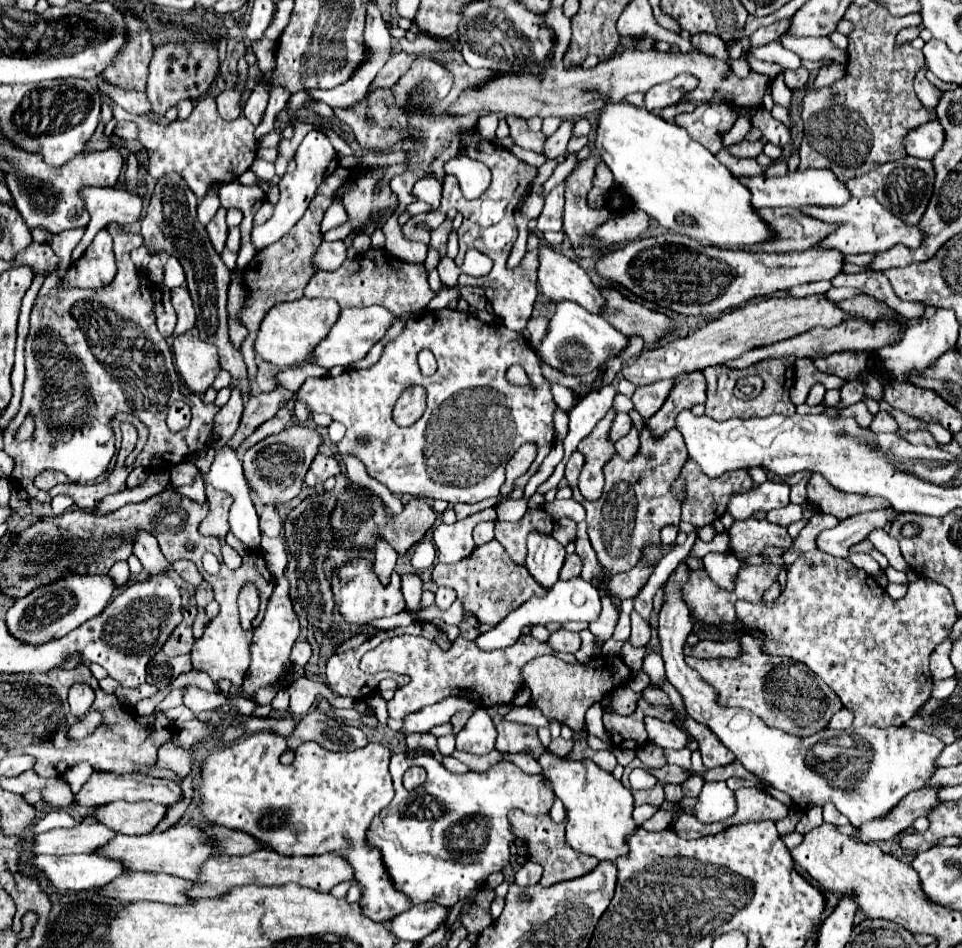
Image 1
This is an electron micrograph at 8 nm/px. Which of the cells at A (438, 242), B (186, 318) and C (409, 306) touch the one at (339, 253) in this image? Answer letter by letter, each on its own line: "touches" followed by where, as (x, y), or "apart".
A: apart
B: apart
C: touches (332, 270)

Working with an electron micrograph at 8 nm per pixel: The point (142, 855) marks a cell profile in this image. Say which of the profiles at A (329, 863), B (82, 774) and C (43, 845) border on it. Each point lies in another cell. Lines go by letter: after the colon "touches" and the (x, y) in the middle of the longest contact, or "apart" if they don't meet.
A: touches (201, 866)
B: apart
C: touches (107, 842)

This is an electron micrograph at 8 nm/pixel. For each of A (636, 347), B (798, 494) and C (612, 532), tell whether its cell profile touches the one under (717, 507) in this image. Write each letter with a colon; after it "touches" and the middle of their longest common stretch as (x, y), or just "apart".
A: apart
B: apart
C: touches (682, 466)

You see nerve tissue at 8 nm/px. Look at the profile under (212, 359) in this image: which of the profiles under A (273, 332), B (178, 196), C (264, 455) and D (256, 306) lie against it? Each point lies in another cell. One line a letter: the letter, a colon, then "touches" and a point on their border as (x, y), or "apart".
A: apart
B: touches (211, 343)
C: apart
D: apart

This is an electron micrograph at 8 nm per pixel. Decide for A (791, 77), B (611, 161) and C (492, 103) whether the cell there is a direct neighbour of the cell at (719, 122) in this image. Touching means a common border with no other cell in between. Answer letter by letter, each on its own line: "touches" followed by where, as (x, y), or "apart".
A: apart
B: touches (693, 138)
C: touches (731, 106)

